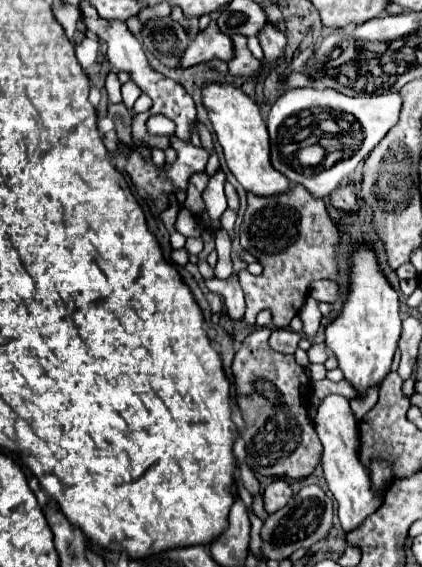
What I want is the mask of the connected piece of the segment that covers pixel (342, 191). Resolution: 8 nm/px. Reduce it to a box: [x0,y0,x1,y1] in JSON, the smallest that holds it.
[331,182,357,210]

